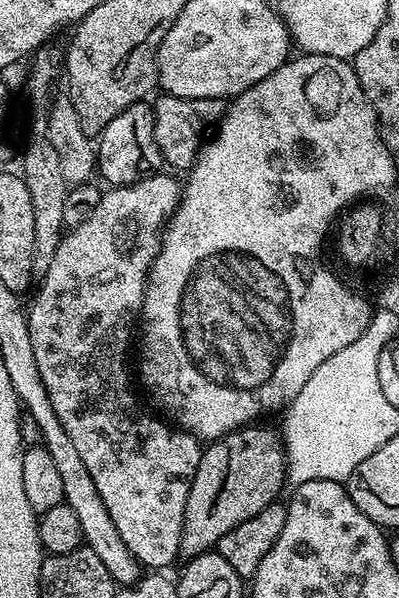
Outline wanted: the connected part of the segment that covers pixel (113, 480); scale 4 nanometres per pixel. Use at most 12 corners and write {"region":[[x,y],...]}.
{"region":[[183,189],[102,193],[28,303],[51,407],[138,567],[181,552],[203,449],[129,383]]}

